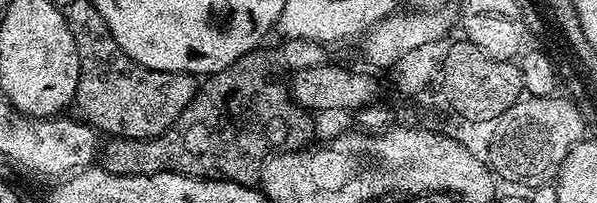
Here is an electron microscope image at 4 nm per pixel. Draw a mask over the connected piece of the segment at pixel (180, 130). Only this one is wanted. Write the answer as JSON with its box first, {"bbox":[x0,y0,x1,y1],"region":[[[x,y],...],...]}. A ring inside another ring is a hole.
{"bbox":[100,54,315,185],"region":[[[258,54],[241,56],[232,66],[205,77],[194,101],[164,134],[150,140],[107,139],[100,148],[101,167],[125,176],[175,172],[257,185],[262,164],[270,156],[283,150],[297,152],[313,141],[315,120],[291,100],[287,85],[273,80],[261,64]]]}

